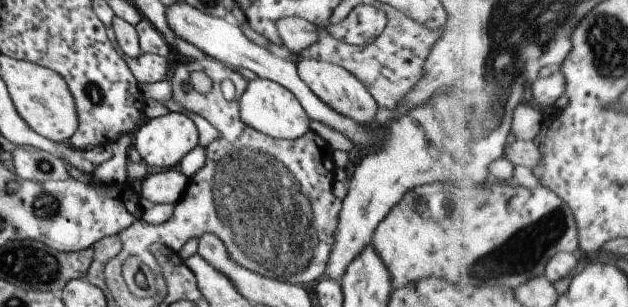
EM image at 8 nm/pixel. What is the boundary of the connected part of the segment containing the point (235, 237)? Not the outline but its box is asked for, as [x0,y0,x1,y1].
[117,57,342,285]

